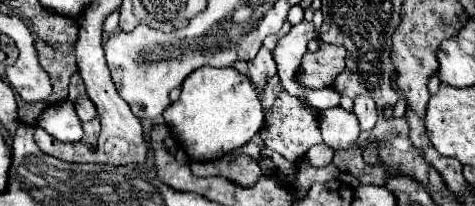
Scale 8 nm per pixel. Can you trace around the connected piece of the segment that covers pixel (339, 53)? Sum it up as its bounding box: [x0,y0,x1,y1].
[300,42,346,88]

